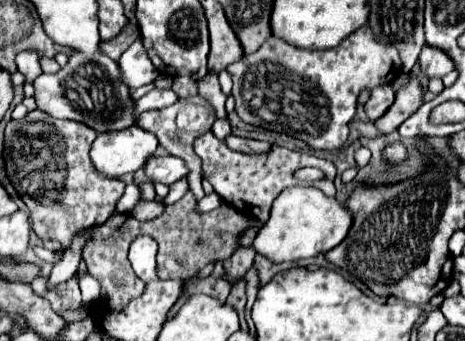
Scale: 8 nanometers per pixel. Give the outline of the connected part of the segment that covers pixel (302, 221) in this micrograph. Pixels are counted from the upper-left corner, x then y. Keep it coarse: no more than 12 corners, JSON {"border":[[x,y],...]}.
{"border":[[315,187],[283,189],[253,249],[273,263],[311,259],[351,227]]}

